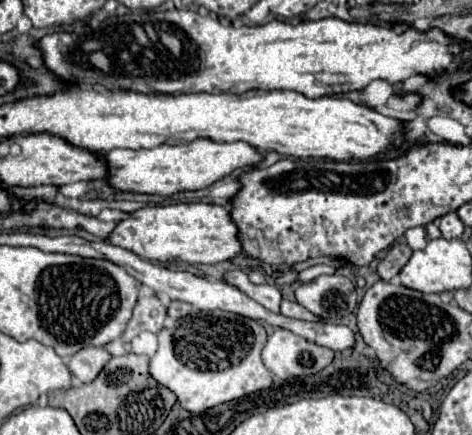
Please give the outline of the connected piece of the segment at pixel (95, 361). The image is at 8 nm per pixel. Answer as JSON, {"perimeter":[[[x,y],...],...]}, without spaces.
{"perimeter":[[[82,348],[82,352],[76,352],[66,360],[66,366],[80,382],[90,382],[98,376],[98,372],[108,364],[110,354],[106,348]]]}

